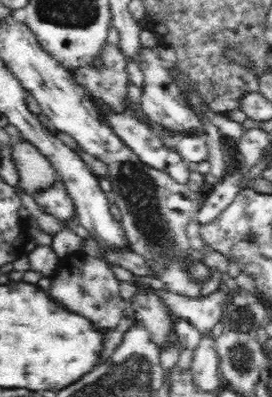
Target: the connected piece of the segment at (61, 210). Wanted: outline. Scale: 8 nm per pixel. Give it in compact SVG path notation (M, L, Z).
M63 182L56 183L34 197L41 210L55 216L60 223L72 223L74 218L77 219L76 203Z

